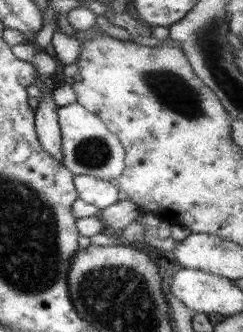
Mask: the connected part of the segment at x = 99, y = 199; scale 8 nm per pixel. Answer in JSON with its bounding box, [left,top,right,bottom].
[73,175,119,210]

